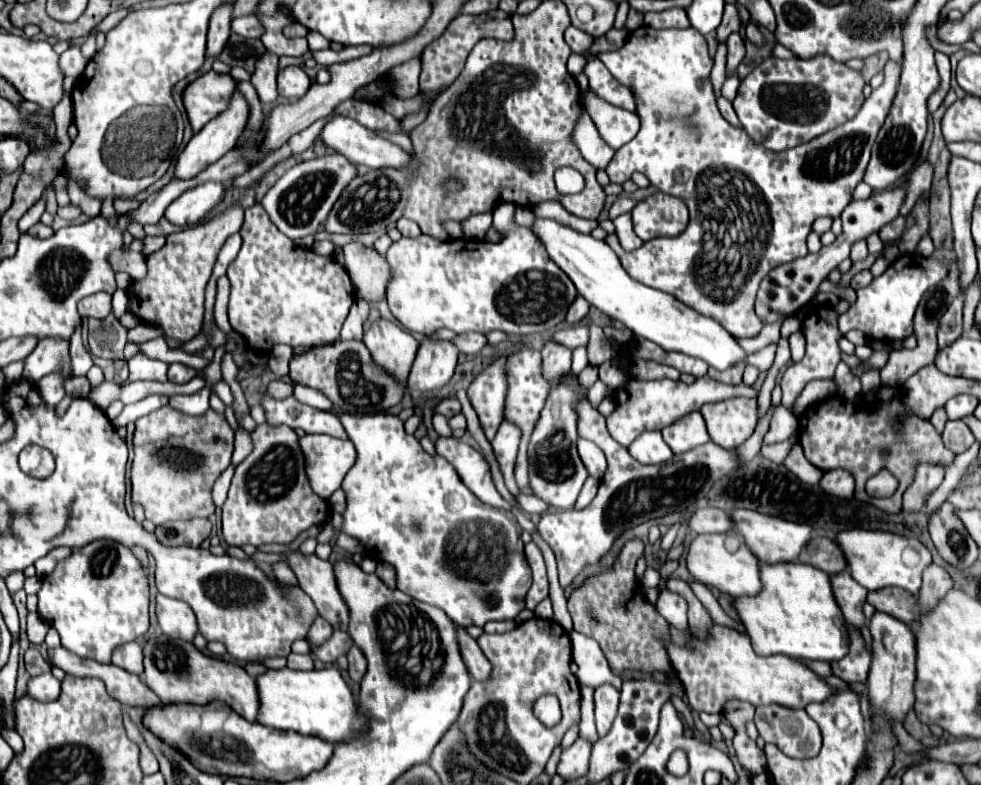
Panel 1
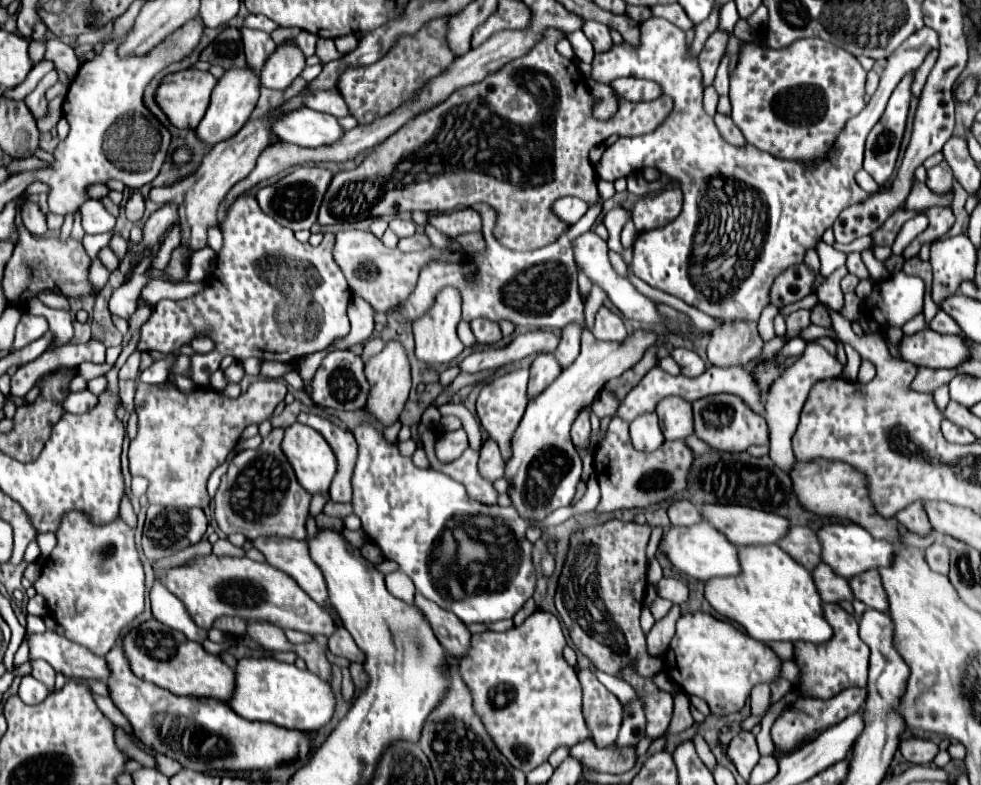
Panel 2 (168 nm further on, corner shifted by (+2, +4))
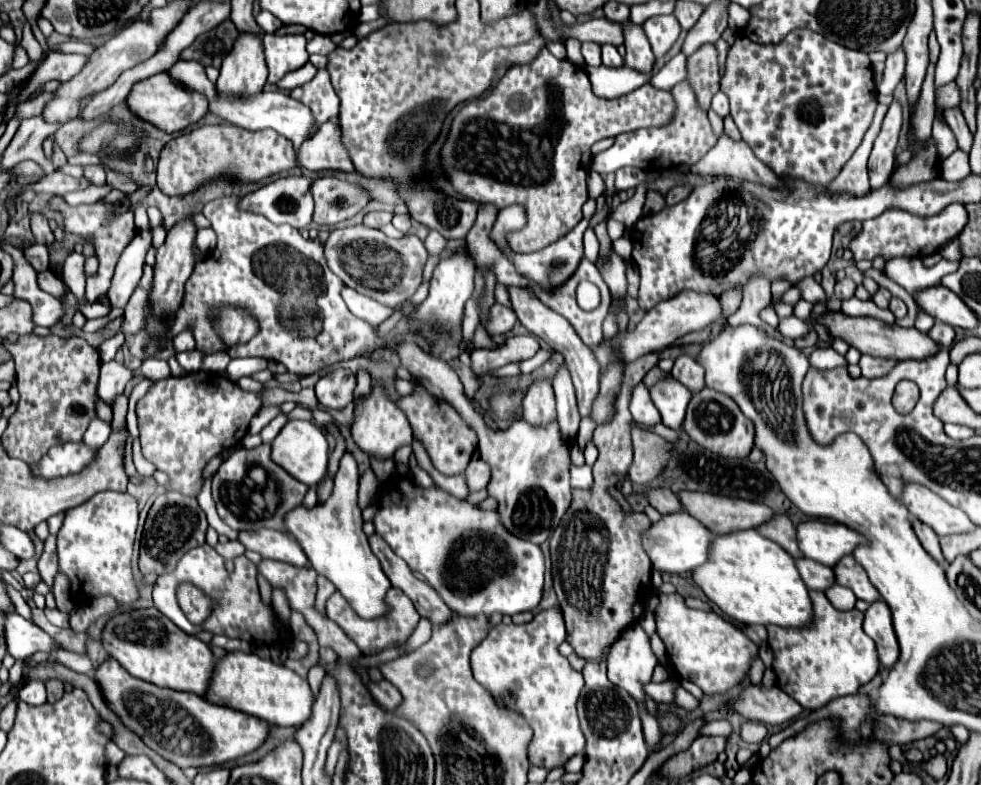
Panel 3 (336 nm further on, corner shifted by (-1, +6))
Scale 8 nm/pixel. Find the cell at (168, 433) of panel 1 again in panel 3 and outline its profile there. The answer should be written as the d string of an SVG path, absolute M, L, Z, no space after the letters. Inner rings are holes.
M193 371L183 377L167 377L155 381L145 397L137 401L137 419L141 431L141 449L147 461L151 461L159 471L169 475L169 491L179 491L183 495L197 497L203 487L201 471L207 461L231 445L239 443L247 435L249 421L261 409L261 393L243 391L235 381L213 371Z

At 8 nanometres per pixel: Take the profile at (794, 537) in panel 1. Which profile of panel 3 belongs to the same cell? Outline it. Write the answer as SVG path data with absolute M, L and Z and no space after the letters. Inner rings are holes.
M679 491L677 497L681 499L681 505L687 509L687 513L699 519L713 535L725 535L739 529L751 529L773 517L773 511L765 507L763 503L749 503L745 499L725 499L723 495L705 495L701 491Z

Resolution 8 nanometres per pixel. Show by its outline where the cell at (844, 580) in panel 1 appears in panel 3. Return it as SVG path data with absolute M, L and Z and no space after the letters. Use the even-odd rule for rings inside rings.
M797 559L797 569L799 569L799 575L801 579L805 581L805 587L807 589L813 589L813 591L827 591L833 583L835 583L835 575L833 575L833 569L827 567L827 565L821 565L821 563L815 563L811 559Z

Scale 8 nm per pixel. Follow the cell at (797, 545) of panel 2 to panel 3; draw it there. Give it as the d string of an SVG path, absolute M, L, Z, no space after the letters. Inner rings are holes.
M773 515L773 519L769 523L763 523L761 527L755 527L763 537L769 537L771 541L775 541L777 545L781 545L793 559L803 557L799 547L797 547L797 539L795 539L795 525L791 523L791 519L787 515Z

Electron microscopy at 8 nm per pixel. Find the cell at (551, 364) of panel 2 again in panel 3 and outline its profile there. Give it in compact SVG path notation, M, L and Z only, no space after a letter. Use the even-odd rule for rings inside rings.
M535 381L523 397L523 419L533 427L543 427L557 417L553 387L549 381Z

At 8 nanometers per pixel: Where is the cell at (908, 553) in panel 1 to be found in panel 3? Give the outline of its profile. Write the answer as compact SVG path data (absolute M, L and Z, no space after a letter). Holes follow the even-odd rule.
M805 521L797 525L797 541L803 557L809 557L821 565L833 567L841 557L851 555L853 549L865 539L839 523Z

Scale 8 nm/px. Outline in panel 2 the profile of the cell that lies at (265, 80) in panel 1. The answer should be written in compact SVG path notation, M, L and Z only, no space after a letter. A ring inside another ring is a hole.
M240 29L242 39L244 39L244 53L246 53L246 63L248 67L260 75L266 59L276 51L276 43L268 33L254 31L254 29Z

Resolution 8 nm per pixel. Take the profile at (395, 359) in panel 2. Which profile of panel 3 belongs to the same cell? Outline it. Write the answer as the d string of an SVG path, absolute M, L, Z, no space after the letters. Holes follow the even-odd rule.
M373 387L369 397L357 409L357 421L351 429L351 435L353 435L353 441L359 445L359 449L367 453L371 459L389 459L395 455L399 447L411 445L413 441L409 421L405 419L403 411L391 399L385 397L381 387Z

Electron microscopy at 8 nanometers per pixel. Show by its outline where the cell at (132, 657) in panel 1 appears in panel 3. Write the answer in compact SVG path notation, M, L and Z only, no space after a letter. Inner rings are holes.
M105 659L97 667L95 681L99 683L103 697L107 689L107 705L121 723L137 733L147 747L181 769L201 769L237 761L253 753L269 735L269 725L253 715L213 705L205 697L193 693L181 693L141 681L129 675L115 659Z

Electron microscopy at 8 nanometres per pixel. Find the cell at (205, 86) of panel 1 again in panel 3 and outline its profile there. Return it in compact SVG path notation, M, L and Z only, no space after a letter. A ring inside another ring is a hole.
M165 73L153 75L153 77L143 79L141 83L137 83L137 87L133 87L133 91L129 91L127 105L129 105L129 109L131 109L133 115L137 115L139 119L155 125L157 129L161 129L165 133L183 131L189 125L197 123L207 113L207 99L203 95L185 89L183 85L175 83Z

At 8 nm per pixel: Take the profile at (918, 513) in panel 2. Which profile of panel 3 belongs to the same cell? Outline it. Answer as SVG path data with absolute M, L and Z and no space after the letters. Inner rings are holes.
M913 521L913 529L915 529L915 533L917 533L917 537L919 537L919 541L921 541L921 545L923 545L923 549L939 563L939 565L945 565L945 557L941 555L941 547L939 547L939 537L937 537L937 533L931 529L931 527L927 527L925 523L921 523L921 521Z

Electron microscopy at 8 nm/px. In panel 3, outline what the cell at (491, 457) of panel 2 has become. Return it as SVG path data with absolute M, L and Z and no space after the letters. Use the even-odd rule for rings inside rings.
M473 459L465 471L465 483L469 487L469 493L475 493L475 491L481 491L487 487L491 479L491 473L489 473L489 465L483 461L483 459Z

